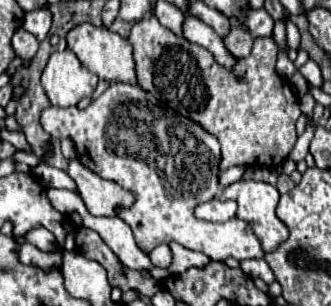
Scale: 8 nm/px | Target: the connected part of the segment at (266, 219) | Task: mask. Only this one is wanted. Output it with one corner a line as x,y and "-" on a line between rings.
236,181
236,183
232,183
232,185
228,185
228,187
222,189
220,199
222,201
234,199
238,203
236,217
252,225
256,237
262,243
264,253
276,251
280,247
280,243
284,243
288,239
288,233
290,233
288,227
274,213
276,205
278,205
278,199
280,199
280,193
278,193
278,189
274,185
270,185
270,183
258,183
258,181

